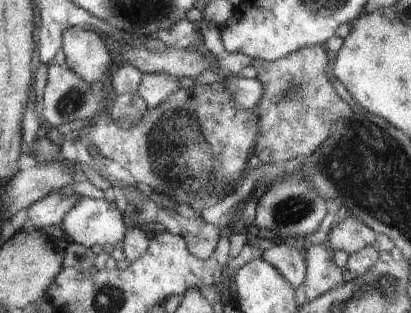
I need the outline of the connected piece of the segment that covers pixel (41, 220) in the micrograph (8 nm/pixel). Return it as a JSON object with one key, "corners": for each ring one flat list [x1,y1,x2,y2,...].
{"corners":[[53,193,43,197,43,201,40,200,29,209,29,225,35,229,58,225,79,199,79,195,67,193]]}

